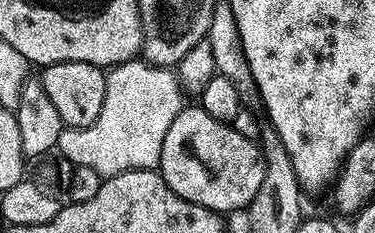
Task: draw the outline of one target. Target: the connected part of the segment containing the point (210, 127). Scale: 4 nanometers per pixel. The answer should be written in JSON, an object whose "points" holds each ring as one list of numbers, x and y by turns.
{"points":[[186,105,181,108,179,117,171,121,171,129,167,129,167,137,163,137,163,153,159,174,163,181,179,197,191,201,200,207,206,207,208,211,226,213,225,211,237,211,248,208,249,203,259,192,263,182,265,171,264,153,260,142,256,138,248,139,241,131,236,131,236,126,215,121,199,105]]}

